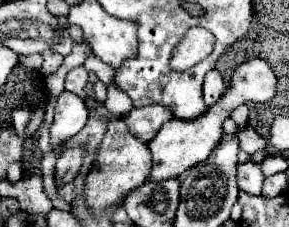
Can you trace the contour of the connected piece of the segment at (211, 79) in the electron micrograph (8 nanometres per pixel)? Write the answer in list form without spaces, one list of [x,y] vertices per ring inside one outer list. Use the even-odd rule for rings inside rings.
[[[211,70],[211,72],[205,76],[205,82],[203,82],[205,104],[207,104],[207,106],[215,104],[223,92],[225,92],[225,82],[223,82],[221,72],[219,72],[219,70]]]

